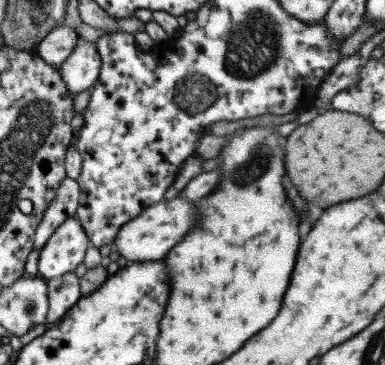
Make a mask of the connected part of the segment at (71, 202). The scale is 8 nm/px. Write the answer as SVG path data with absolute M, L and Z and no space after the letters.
M66 176L59 183L55 196L45 208L41 220L37 223L32 250L39 250L55 228L67 217L75 217L74 212L78 205L79 193L76 180Z

